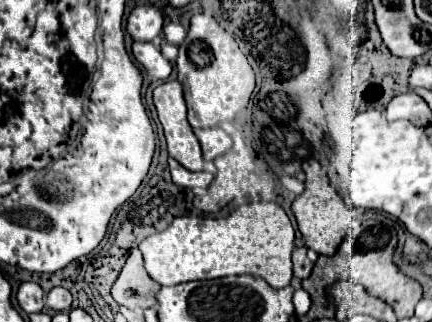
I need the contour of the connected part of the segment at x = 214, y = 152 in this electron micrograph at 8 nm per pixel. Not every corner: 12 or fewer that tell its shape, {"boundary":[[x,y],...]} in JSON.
{"boundary":[[221,128],[195,130],[205,162],[233,146]]}

